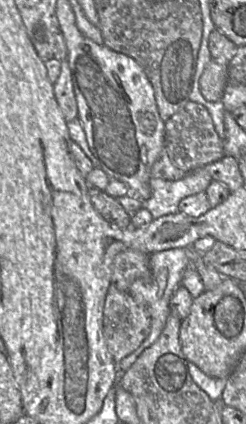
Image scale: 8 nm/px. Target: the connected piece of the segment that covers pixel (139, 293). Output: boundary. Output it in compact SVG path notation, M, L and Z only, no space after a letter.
M175 248L154 252L149 256L151 276L135 280L129 288L131 296L148 311L151 318L150 332L140 346L123 358L117 365L119 373L127 371L142 354L142 352L153 345L159 338L167 317L170 314L170 300L174 291L180 286L181 279L186 268L191 264L192 252L189 248Z

